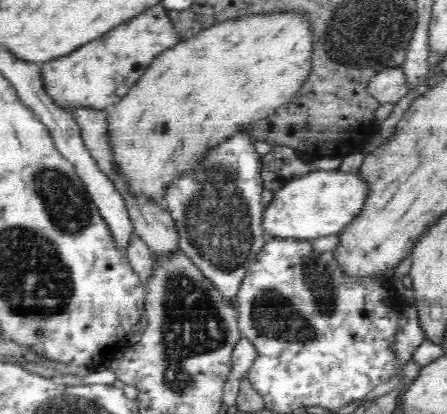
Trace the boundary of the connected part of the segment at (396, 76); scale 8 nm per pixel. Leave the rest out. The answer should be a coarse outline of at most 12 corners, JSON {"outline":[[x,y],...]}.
{"outline":[[400,67],[379,71],[366,91],[381,105],[409,92]]}

